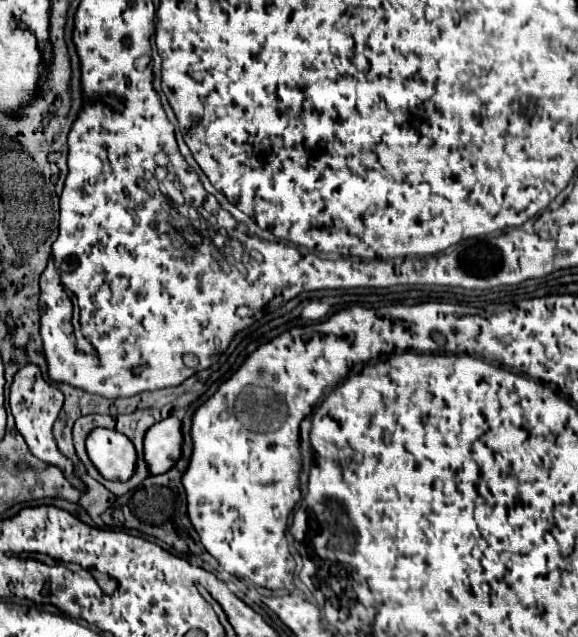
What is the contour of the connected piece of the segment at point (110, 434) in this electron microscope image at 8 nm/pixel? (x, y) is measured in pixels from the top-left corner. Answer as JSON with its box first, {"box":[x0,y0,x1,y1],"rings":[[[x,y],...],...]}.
{"box":[85,429,135,481],"rings":[[[93,429],[85,441],[85,449],[91,463],[105,479],[127,481],[135,471],[135,447],[115,429]]]}

